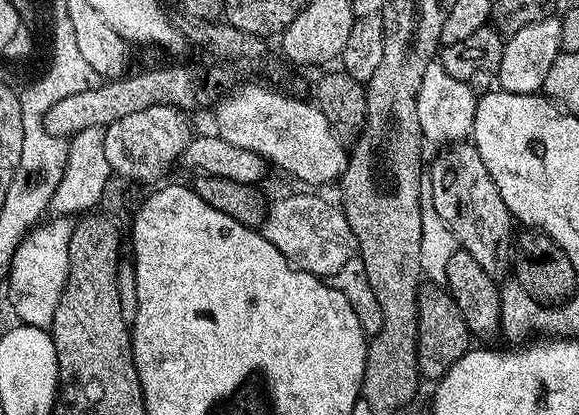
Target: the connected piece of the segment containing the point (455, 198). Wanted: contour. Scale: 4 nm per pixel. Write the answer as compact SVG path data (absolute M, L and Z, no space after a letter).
M454 143L442 148L441 153L433 161L433 170L427 173L427 189L435 203L435 211L439 211L439 219L447 223L447 227L455 235L458 246L466 249L473 258L495 279L501 279L504 273L510 272L515 252L515 219L510 215L507 203L499 195L499 187L491 179L487 167L483 167L483 159L479 159L479 151L472 143Z

